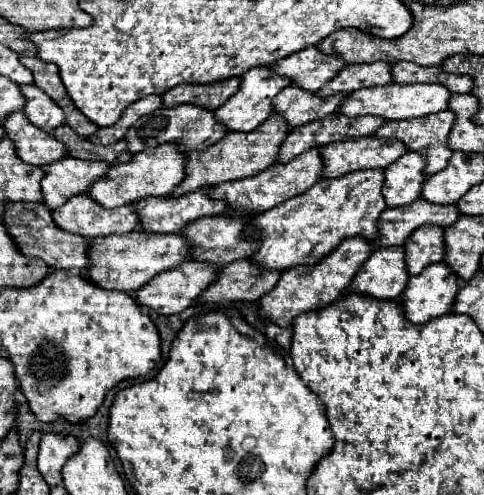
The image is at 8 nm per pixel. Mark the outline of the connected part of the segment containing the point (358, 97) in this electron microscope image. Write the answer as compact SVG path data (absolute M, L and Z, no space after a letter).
M388 83L384 87L372 87L372 89L360 89L356 93L350 93L338 113L348 117L360 117L360 115L378 115L384 119L412 119L412 117L424 117L438 111L448 109L452 93L440 85L440 83L414 83L414 85L400 85L400 83Z

